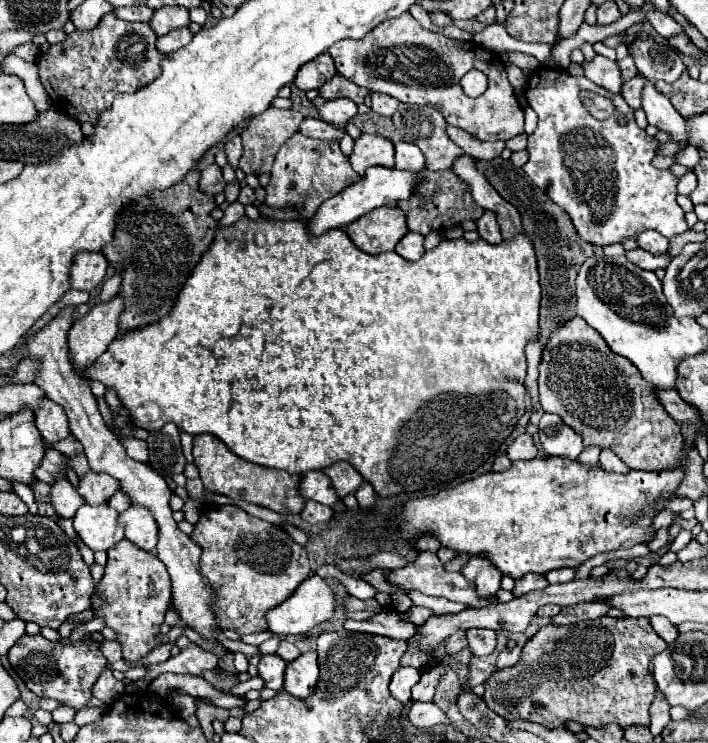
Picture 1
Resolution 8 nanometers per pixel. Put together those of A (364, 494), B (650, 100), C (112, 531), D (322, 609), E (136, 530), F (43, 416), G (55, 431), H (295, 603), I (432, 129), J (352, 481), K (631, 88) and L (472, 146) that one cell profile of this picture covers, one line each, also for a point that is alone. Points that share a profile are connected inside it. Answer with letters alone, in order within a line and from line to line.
A
B
C
D H
E
F G
I
J
K
L

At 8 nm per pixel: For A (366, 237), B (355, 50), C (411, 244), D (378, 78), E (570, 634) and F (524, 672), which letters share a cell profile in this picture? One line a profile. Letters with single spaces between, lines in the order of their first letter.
A
B D
C
E F

